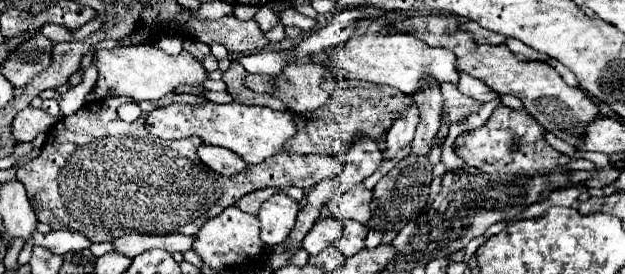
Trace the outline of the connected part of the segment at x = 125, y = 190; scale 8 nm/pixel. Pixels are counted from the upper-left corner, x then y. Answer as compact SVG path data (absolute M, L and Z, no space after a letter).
M165 95L161 101L139 101L141 117L133 123L125 123L119 119L117 109L119 105L129 101L131 97L107 97L105 101L93 101L83 105L75 115L59 119L47 133L47 139L41 147L41 155L17 169L17 179L25 185L37 219L41 223L47 223L53 231L57 229L77 231L85 235L91 243L113 241L115 237L123 237L123 233L195 235L209 219L217 217L225 207L235 205L243 195L251 191L265 187L289 187L289 185L311 189L319 181L337 177L341 173L341 161L337 157L295 155L295 153L279 153L263 161L263 165L249 165L243 173L233 177L213 173L197 157L197 147L201 145L197 137L187 137L179 141L161 141L145 131L145 117L155 107L169 105L171 101L197 105L205 103L205 97Z

